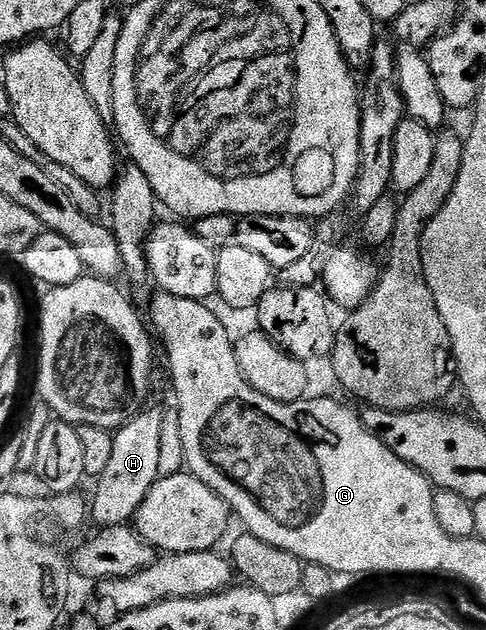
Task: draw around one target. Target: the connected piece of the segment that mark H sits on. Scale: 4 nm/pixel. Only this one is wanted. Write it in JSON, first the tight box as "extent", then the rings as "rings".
{"extent":[90,406,164,528],"rings":[[[149,406],[141,410],[139,415],[135,415],[130,422],[123,427],[115,428],[112,440],[114,449],[110,452],[110,462],[106,464],[106,470],[101,475],[95,476],[96,492],[90,495],[90,519],[96,522],[97,528],[102,527],[122,527],[131,524],[136,517],[136,510],[146,499],[146,493],[156,484],[157,479],[161,478],[159,473],[159,453],[162,446],[162,421],[164,412],[160,407]]]}

